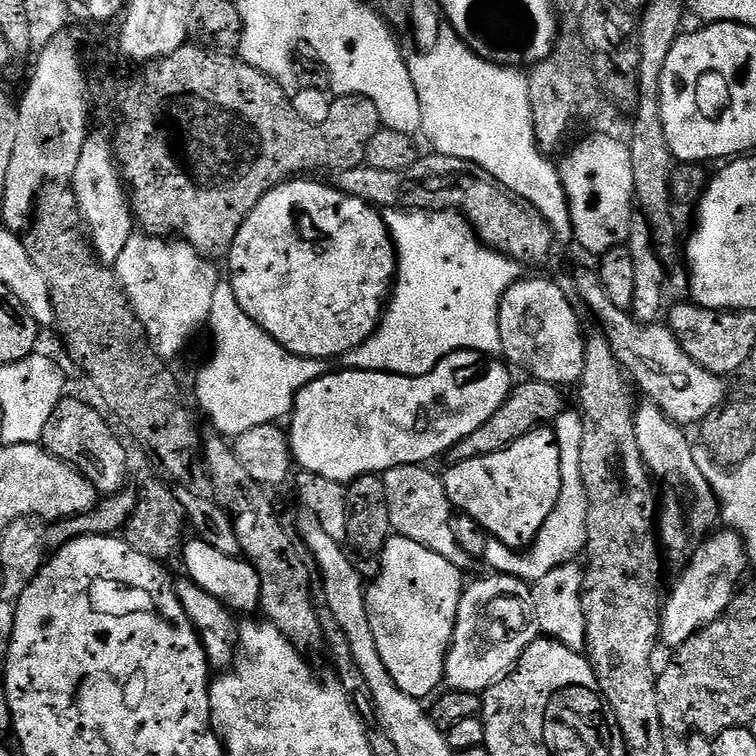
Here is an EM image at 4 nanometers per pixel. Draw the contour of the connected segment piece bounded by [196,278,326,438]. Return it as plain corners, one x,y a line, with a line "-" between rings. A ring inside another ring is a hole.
227,279
218,282
208,324
212,328
212,361
196,376
196,400
208,415
215,431
225,438
235,438
254,430
254,426
274,424
291,413
296,395
310,382
325,375
326,364
290,354
262,326
258,326
238,306

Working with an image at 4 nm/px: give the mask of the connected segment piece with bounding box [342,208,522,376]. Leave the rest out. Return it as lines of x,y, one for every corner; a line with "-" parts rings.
385,208
382,215
396,245
396,279
384,318
376,333
342,358
345,369
393,372
396,376
425,376
452,352
500,352
500,303
510,285
521,279
522,268
509,256
495,252
472,231
472,225
451,210

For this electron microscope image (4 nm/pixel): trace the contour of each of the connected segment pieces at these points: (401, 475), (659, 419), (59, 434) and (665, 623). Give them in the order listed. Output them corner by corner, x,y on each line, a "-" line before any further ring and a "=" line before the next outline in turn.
403,464
383,473
392,532
434,550
434,554
442,554
442,558
446,558
446,562
454,567
467,570
474,564
474,558
466,554
466,550
462,550
458,538
454,538
454,530
450,530
454,512
451,507
446,506
443,479
439,475
435,476
430,469
431,467
422,464
=
644,402
644,405
635,409
636,414
636,437
638,438
638,450
642,450
644,463
648,465
648,471
657,477
662,476
674,484
681,484
682,487
688,488
692,495
692,504
687,505
686,515
688,517
688,526
693,533
704,534
711,533
722,520
722,509
720,501
716,498
716,493
712,491
708,480
698,470
694,462
693,441
688,441
684,437
685,429
669,418
658,405
651,402
=
72,394
65,395
64,399
58,402
58,406
54,406
54,414
50,414
46,430
42,430
40,444
62,462
77,468
96,487
97,493
111,494
125,487
128,452
124,449
123,442
116,437
115,430
108,425
109,417
103,411
96,412
97,405
93,404
75,400
=
724,530
728,532
715,531
705,542
704,545
697,547
693,551
689,561
684,565
679,573
680,581
673,588
672,593
667,593
660,609
660,635
659,639
669,644
672,650
682,647
696,632
700,632
709,624
725,615
728,607
732,605
732,600
736,597
738,589
741,587
740,579
744,576
744,571
750,567
748,558
748,549
744,543
743,537
735,530

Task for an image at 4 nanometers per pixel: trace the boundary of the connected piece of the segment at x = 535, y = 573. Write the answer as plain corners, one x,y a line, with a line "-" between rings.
579,411
561,412
559,419
554,422
554,431
559,446
563,478
558,506
554,506
550,518
546,518
542,530
536,535
535,542
527,550
507,548
501,540
489,539
482,560
492,567
489,569
493,573
517,576
525,582
535,582
546,577
546,574
555,567
579,561
585,555
588,546
588,492
584,489
581,474
581,446
584,431

